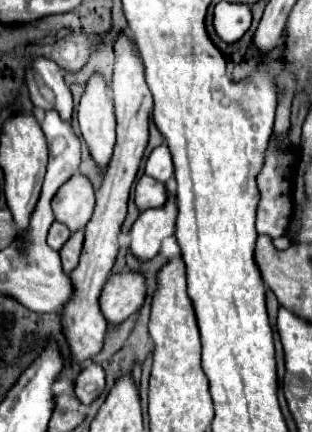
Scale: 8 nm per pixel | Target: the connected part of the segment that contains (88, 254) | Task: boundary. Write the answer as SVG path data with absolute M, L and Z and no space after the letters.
M121 30L117 34L113 42L113 52L115 52L115 68L113 68L113 78L111 78L111 90L115 98L117 142L113 148L113 158L103 178L103 186L95 192L97 204L95 204L93 218L85 226L85 244L83 244L81 260L79 260L79 266L71 272L75 294L71 302L65 306L65 314L63 314L63 332L71 346L75 374L79 372L81 362L93 358L101 350L103 338L107 334L107 322L99 308L99 296L101 296L101 288L105 286L111 274L111 268L115 264L117 252L119 252L117 236L121 232L121 224L127 214L129 190L139 170L147 140L149 140L149 112L153 108L153 96L145 82L145 64L139 56L133 36L127 30Z

